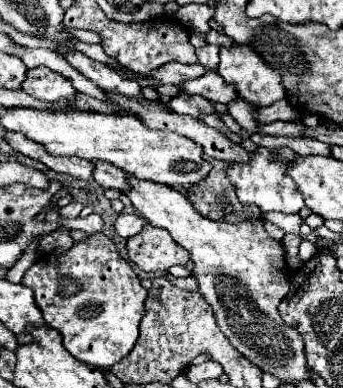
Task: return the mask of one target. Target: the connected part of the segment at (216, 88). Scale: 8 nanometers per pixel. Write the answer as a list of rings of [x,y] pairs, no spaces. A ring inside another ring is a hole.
[[[207,72],[201,78],[187,80],[187,82],[181,84],[181,88],[187,94],[197,94],[197,96],[203,96],[211,102],[229,104],[229,102],[237,100],[235,86],[227,86],[227,82],[223,82],[223,78],[219,78],[217,72]]]

